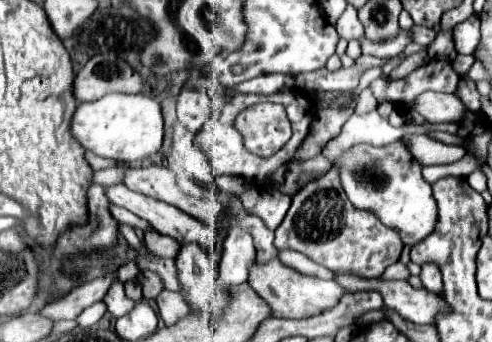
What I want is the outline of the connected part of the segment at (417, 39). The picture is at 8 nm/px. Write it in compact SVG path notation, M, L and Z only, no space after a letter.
M414 25L411 29L412 39L414 43L428 46L436 37L436 31L419 25Z

